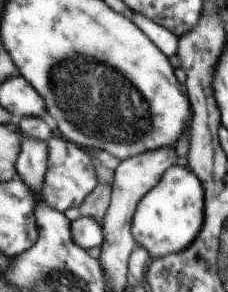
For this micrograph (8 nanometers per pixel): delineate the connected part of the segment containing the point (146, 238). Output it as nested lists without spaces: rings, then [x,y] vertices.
[[[174,165],[166,172],[164,180],[160,185],[157,185],[142,203],[138,206],[138,211],[135,215],[133,232],[136,241],[140,246],[146,247],[152,255],[152,259],[162,259],[169,255],[176,255],[182,253],[184,249],[188,249],[192,245],[192,241],[198,237],[202,225],[204,225],[204,188],[197,174],[193,170],[188,171],[186,167]]]

